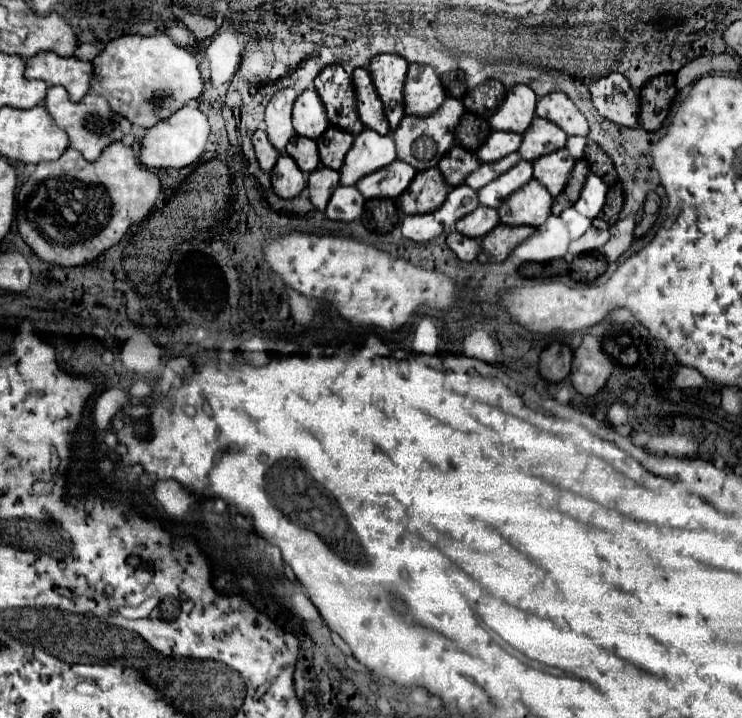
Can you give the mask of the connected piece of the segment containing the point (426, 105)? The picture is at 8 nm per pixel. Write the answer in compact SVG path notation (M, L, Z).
M411 63L405 79L405 115L431 115L443 103L445 93L431 65Z

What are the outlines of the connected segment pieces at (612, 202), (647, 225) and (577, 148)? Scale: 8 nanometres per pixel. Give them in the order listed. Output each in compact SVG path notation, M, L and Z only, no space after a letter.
M615 183L607 191L607 199L605 199L603 211L593 219L593 227L595 229L609 229L611 223L615 223L619 219L621 207L623 207L623 191L621 191L621 185Z
M639 211L639 213L637 213L637 227L635 227L635 237L641 237L641 235L645 235L645 233L651 229L651 225L655 223L655 219L657 219L657 215L647 215L647 213Z
M569 137L569 139L567 139L567 147L573 147L573 157L575 157L575 159L583 157L585 145L587 145L587 139L585 139L585 137Z

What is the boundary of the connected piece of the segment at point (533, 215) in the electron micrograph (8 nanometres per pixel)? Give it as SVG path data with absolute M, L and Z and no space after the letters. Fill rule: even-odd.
M531 179L525 187L517 189L517 193L509 195L497 211L501 215L501 223L505 225L539 227L549 217L551 203L553 197L549 191L537 179Z

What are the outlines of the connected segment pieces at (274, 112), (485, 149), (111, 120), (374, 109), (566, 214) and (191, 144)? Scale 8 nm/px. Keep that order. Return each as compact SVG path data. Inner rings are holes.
M289 87L289 89L277 91L267 103L267 111L265 111L267 137L269 137L269 143L273 143L273 147L279 153L285 153L285 145L295 135L291 125L291 109L293 109L295 97L297 97L297 91Z
M491 131L489 139L475 151L477 157L485 161L497 161L513 151L517 151L521 145L521 135L519 133L503 133L503 131Z
M53 85L47 89L43 107L49 109L49 115L53 117L57 127L61 127L69 135L69 145L81 151L81 155L87 161L95 161L107 145L121 141L121 137L131 131L131 123L125 117L113 113L109 103L101 95L95 95L95 93L87 93L79 103L73 103L69 101L67 91L61 85Z
M367 69L353 71L353 85L357 91L357 113L361 115L361 123L381 135L389 133L389 123L385 117L383 103L375 91L375 85L369 77Z
M571 207L571 209L565 209L565 211L561 213L561 219L565 221L571 239L579 239L579 237L591 227L591 219L583 217L583 215L577 213L573 207Z
M185 105L181 111L175 111L169 119L161 119L161 123L155 123L153 129L147 129L145 135L141 137L141 153L139 161L149 167L149 169L163 169L163 167L173 167L181 169L191 163L199 163L201 155L205 153L207 137L211 129L207 123L207 117L199 111L197 105Z

